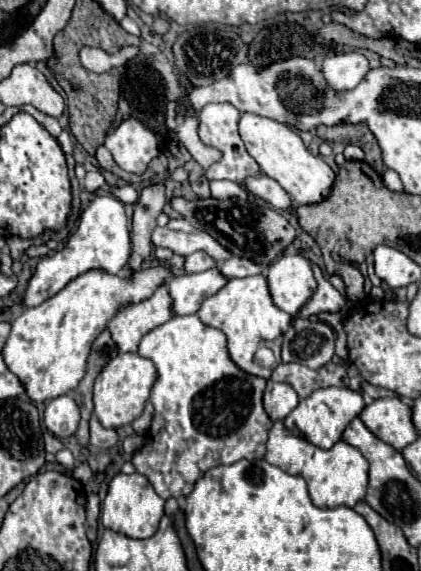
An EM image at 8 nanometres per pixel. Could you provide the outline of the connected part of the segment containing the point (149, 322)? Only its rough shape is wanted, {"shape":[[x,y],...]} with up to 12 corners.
{"shape":[[161,285],[129,305],[107,329],[119,351],[137,351],[143,335],[167,323],[171,297]]}

